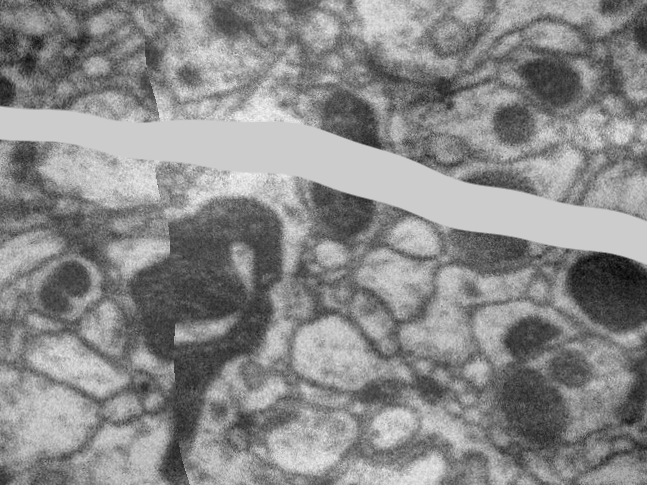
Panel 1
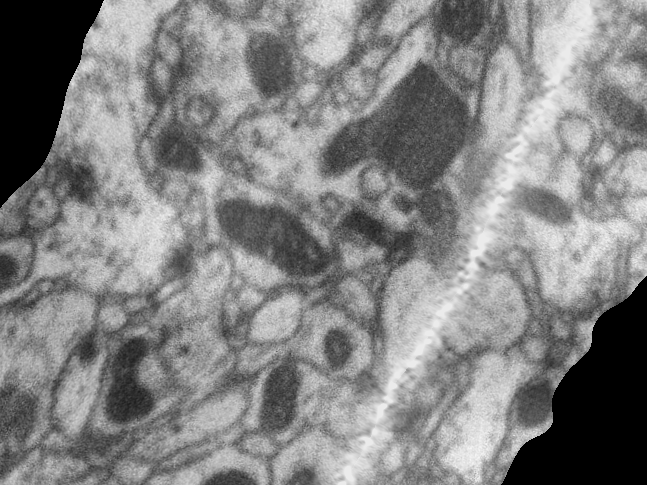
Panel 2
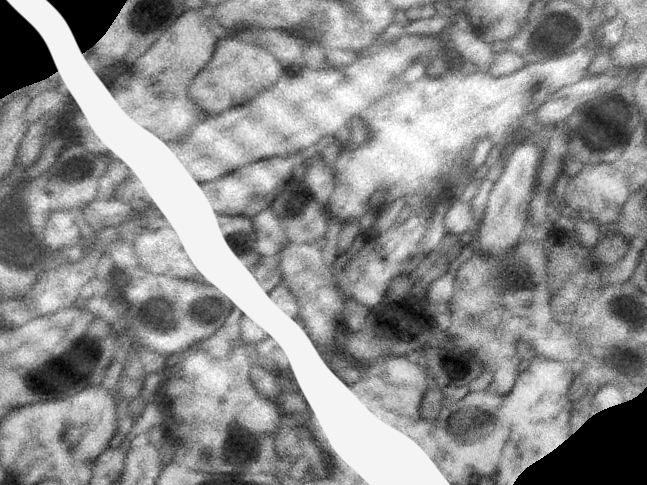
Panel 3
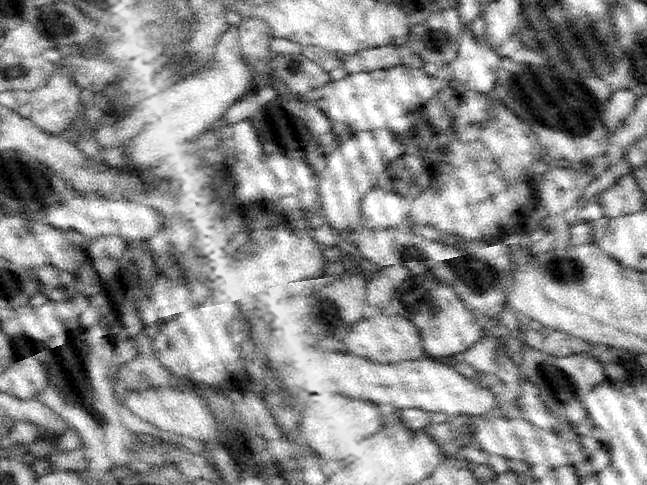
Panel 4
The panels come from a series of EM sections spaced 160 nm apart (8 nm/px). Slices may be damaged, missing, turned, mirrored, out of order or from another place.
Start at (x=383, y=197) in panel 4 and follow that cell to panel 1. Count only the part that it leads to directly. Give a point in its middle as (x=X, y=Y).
(x=414, y=236)

